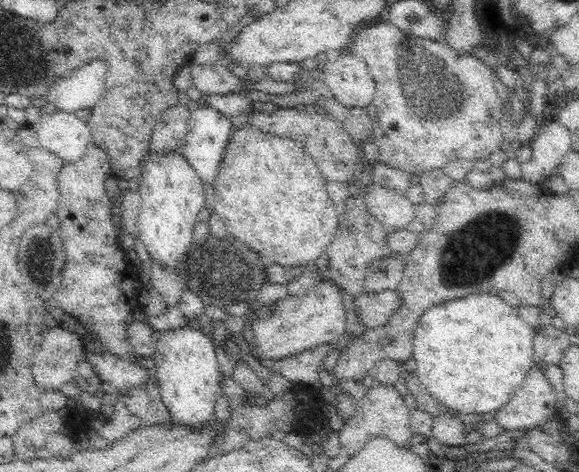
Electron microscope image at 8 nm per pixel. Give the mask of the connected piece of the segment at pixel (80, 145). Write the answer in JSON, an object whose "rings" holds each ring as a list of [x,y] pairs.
{"rings":[[[52,112],[44,115],[32,125],[38,133],[40,145],[56,153],[64,161],[78,161],[86,153],[92,134],[87,122],[78,118],[74,112]]]}

